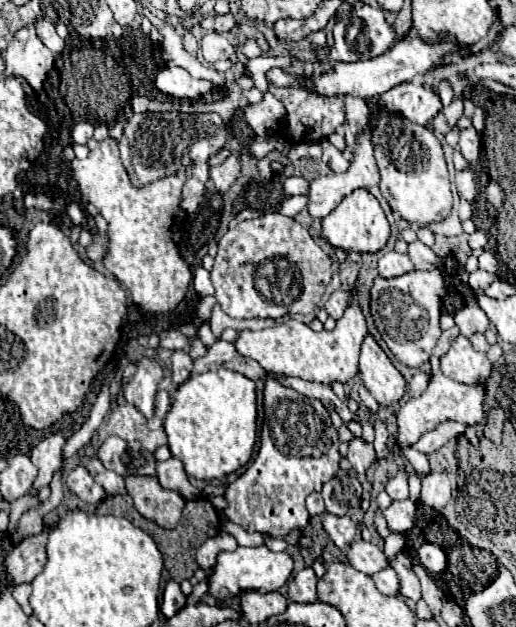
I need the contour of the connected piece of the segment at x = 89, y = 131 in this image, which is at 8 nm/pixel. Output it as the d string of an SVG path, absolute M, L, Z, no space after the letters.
M79 122L79 124L75 124L71 136L73 136L75 144L87 144L87 140L93 136L93 126L89 122Z

